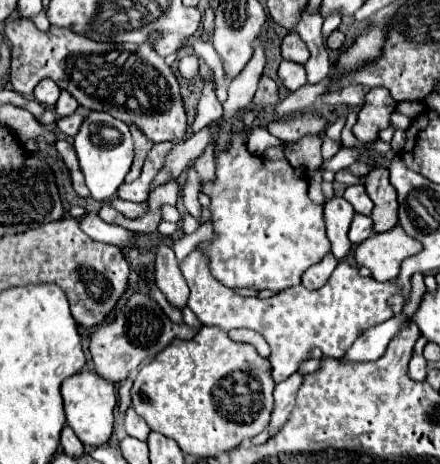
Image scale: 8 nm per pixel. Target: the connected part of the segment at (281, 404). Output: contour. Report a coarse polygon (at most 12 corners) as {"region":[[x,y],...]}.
{"region":[[305,374],[289,376],[275,386],[271,426],[279,430],[295,406]]}

